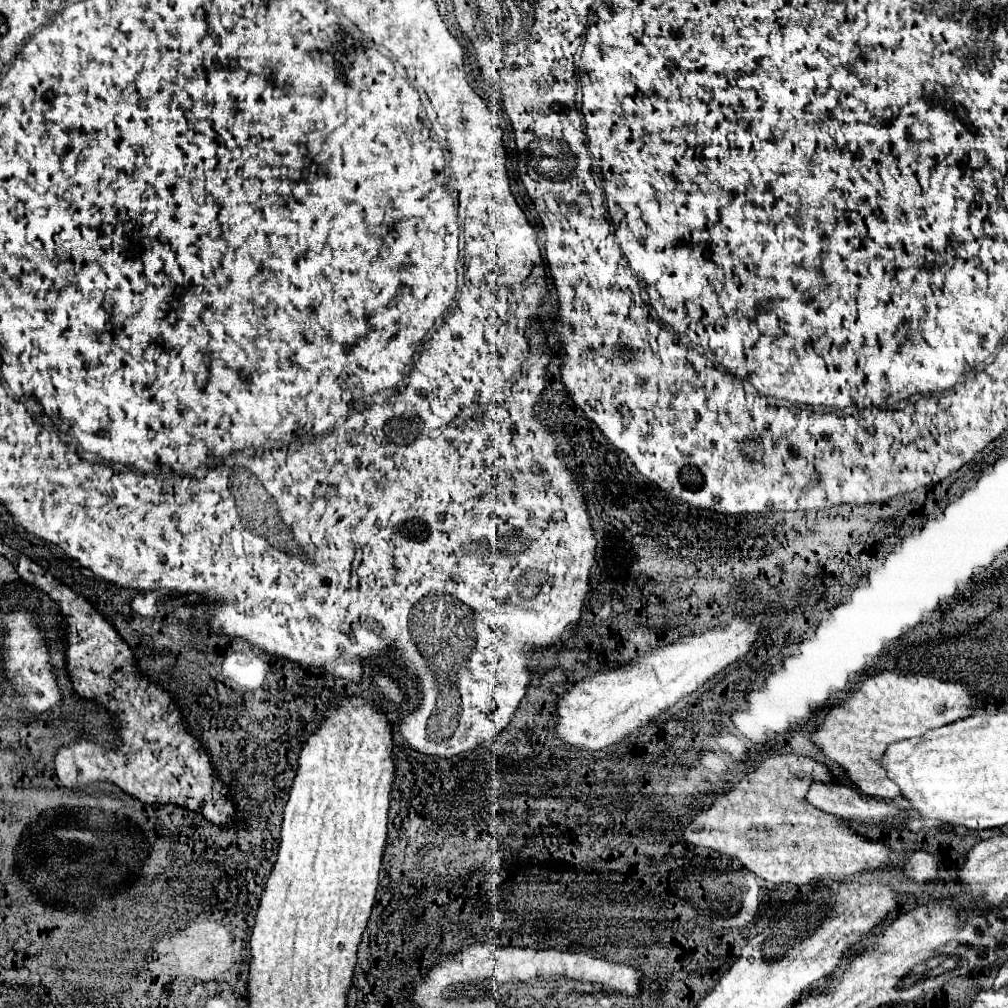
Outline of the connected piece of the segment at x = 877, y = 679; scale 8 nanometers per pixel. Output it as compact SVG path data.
M880 671L870 675L844 703L828 709L828 715L818 729L810 733L810 741L838 763L848 775L848 783L872 797L898 797L898 787L886 777L880 767L880 757L894 741L918 737L934 727L948 725L970 715L970 707L982 705L980 695L960 683L944 683L930 675L904 675L896 671Z

